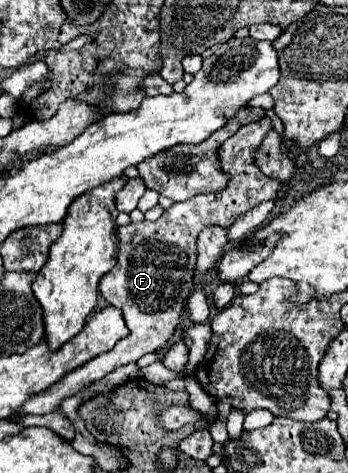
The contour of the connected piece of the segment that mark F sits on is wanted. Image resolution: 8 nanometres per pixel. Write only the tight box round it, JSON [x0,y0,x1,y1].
[20,116,280,414]

